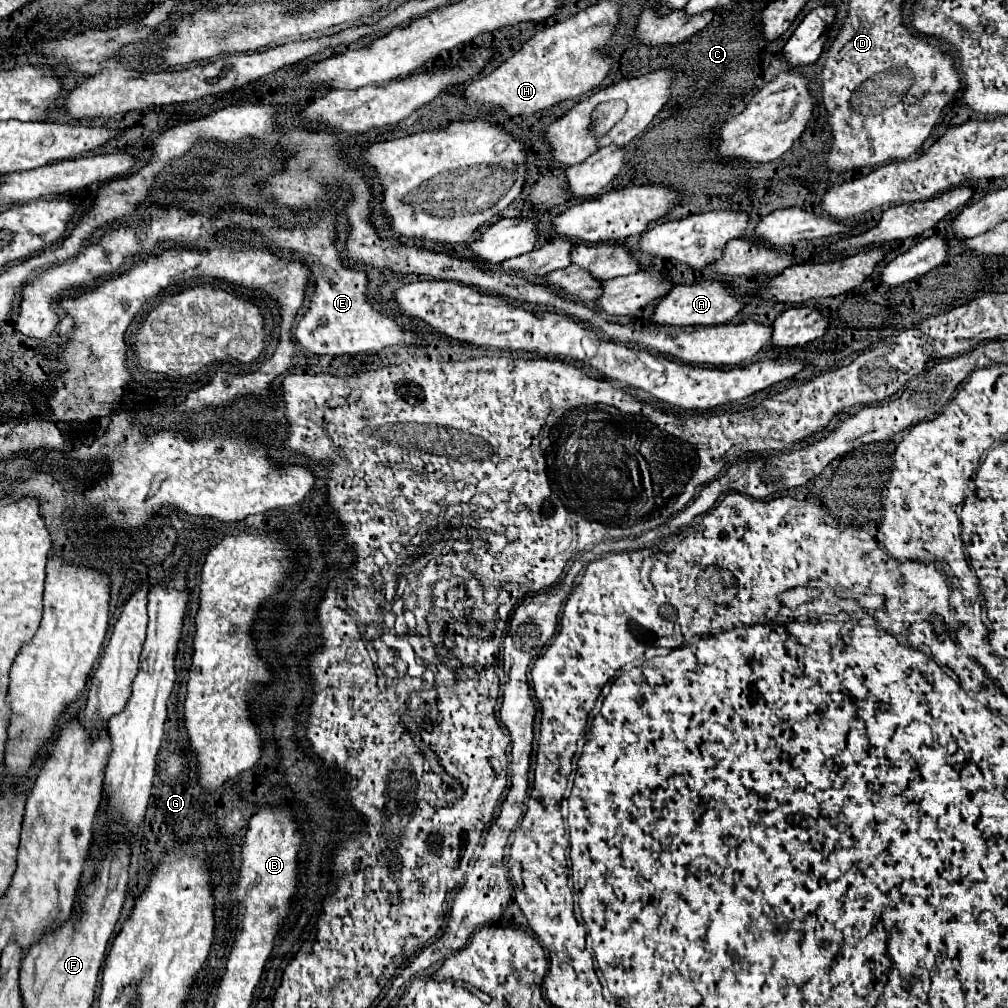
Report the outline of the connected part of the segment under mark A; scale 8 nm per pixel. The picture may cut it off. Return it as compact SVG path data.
M700 282L690 286L674 286L668 296L664 296L652 316L650 324L656 326L678 326L678 328L698 328L698 326L712 326L712 324L724 324L730 322L736 312L744 306L744 300L734 290L726 288L722 282Z

